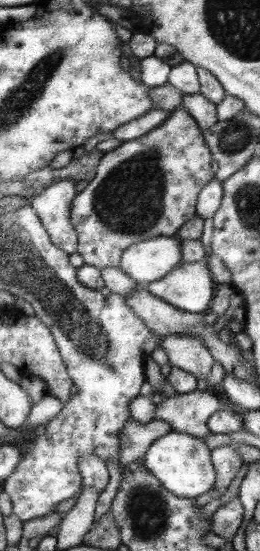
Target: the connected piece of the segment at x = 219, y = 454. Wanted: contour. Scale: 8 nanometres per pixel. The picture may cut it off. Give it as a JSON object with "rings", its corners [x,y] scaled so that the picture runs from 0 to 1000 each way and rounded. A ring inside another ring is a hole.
{"rings":[[[846,809],[815,819],[815,840],[831,851],[831,875],[819,878],[823,898],[812,907],[831,907],[885,878],[935,835],[885,809]]]}

